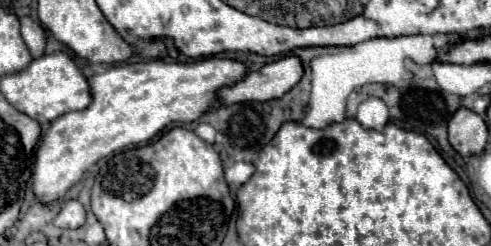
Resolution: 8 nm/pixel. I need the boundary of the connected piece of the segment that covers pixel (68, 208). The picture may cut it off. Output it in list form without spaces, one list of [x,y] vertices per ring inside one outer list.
[[[66,200],[54,218],[54,226],[58,228],[78,228],[86,220],[86,212],[78,200]]]

